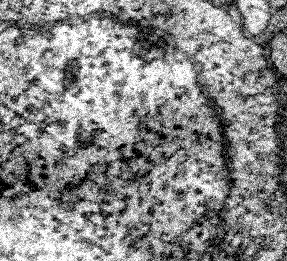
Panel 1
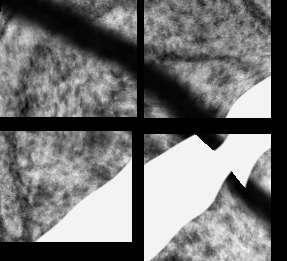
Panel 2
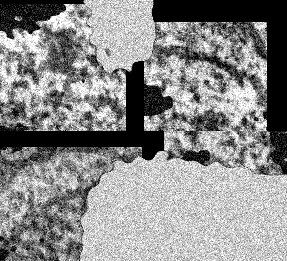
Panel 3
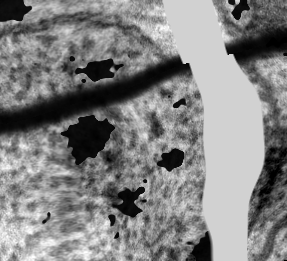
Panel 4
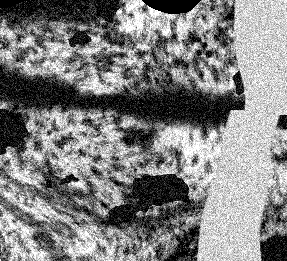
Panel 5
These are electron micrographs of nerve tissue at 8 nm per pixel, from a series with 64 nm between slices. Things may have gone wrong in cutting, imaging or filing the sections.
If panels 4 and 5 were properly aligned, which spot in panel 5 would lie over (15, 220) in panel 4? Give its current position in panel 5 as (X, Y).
(73, 56)

